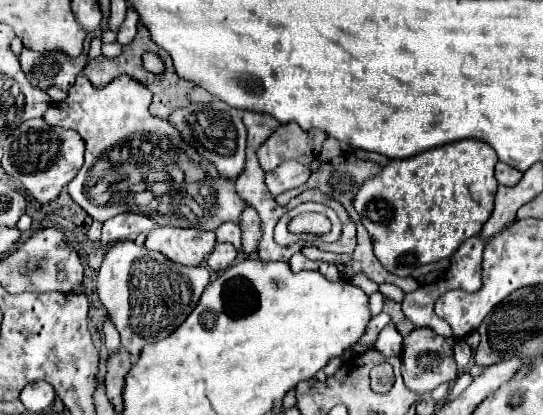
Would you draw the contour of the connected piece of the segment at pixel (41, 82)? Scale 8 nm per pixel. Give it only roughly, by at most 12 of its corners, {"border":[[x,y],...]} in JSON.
{"border":[[22,49],[20,65],[34,87],[68,91],[86,55]]}

